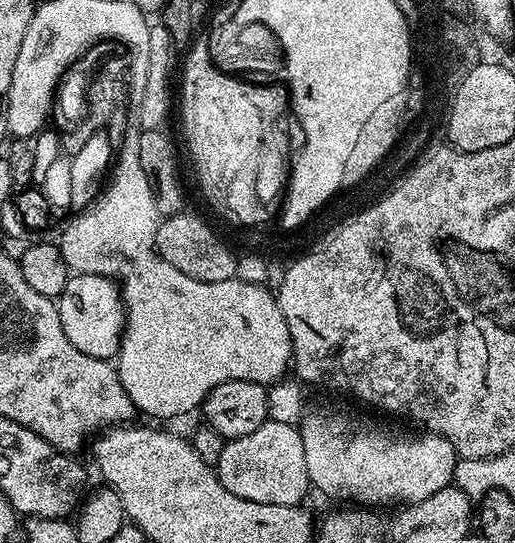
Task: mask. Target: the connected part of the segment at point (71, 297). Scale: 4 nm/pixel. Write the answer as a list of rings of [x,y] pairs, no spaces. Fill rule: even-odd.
[[[74,273],[66,281],[64,291],[56,298],[60,323],[64,327],[64,335],[84,355],[99,357],[105,361],[117,358],[118,349],[122,345],[122,330],[126,327],[126,311],[122,303],[122,290],[111,278],[104,275],[88,275],[87,273]]]

